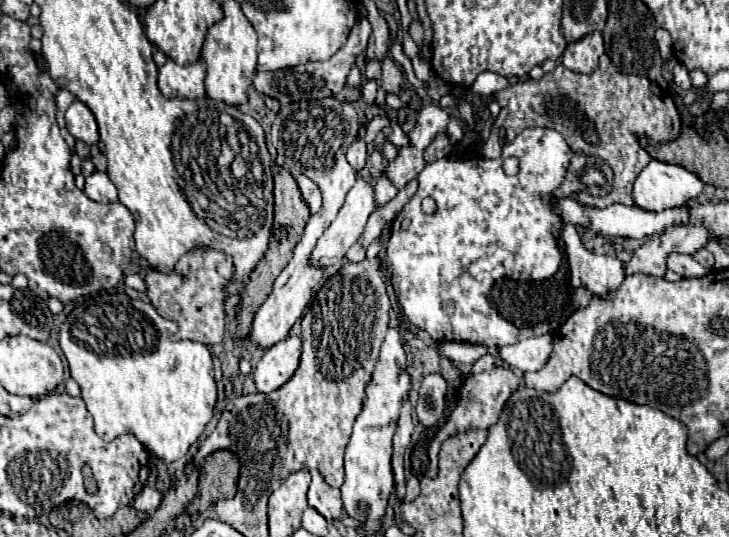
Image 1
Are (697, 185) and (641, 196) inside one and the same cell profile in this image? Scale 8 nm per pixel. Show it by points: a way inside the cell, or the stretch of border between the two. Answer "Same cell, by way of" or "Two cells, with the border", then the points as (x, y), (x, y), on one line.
Same cell, by way of (669, 185)

